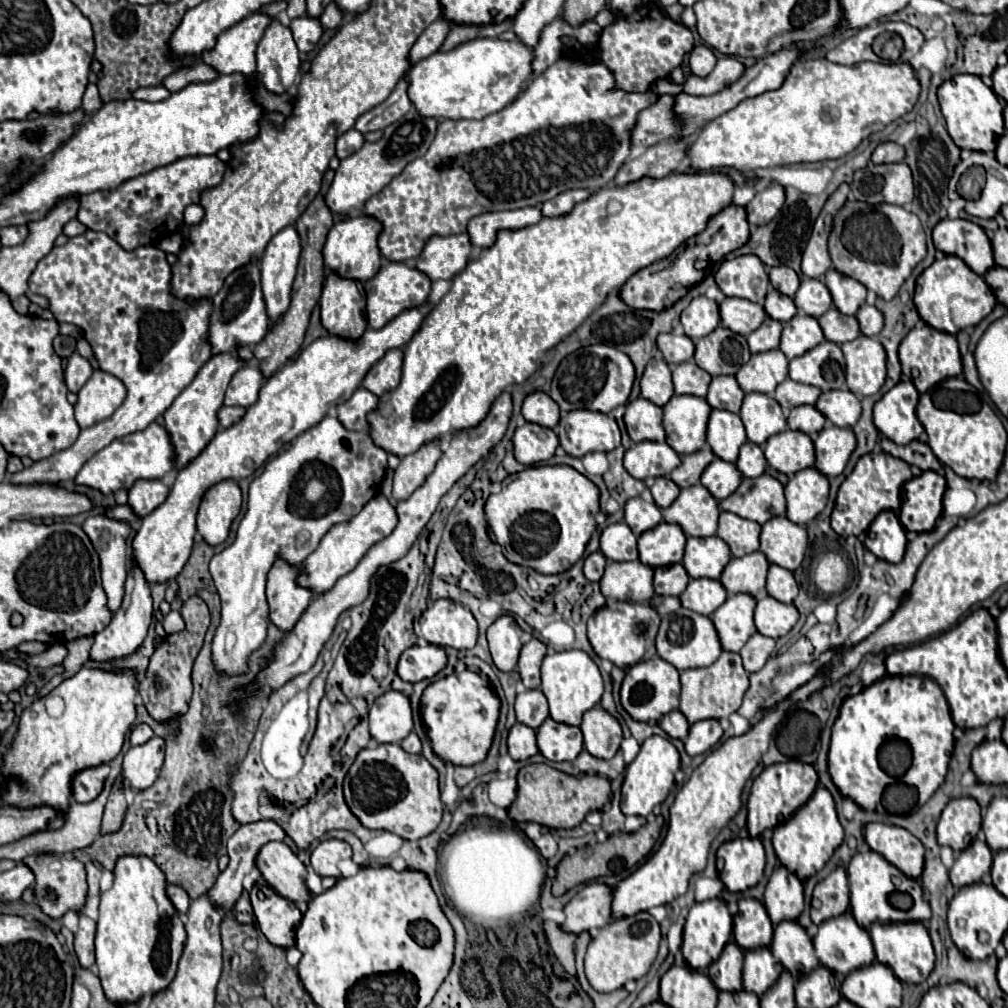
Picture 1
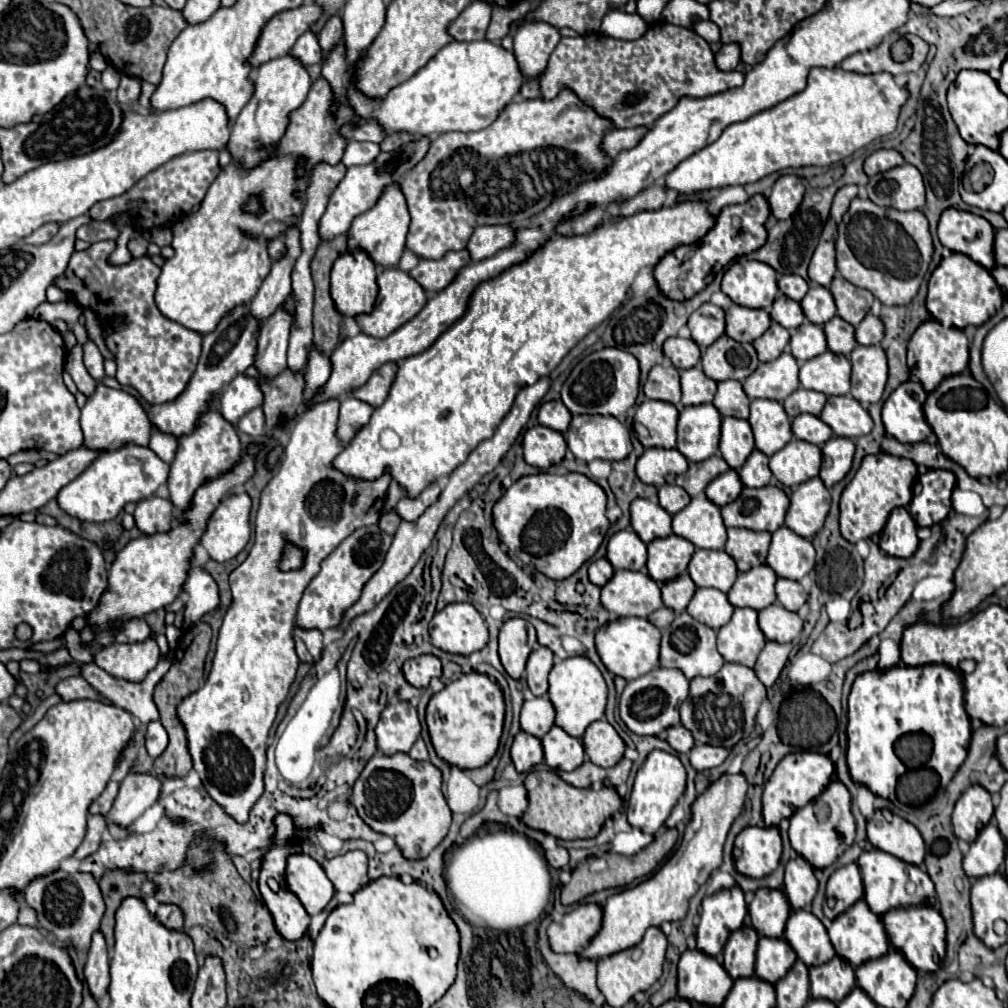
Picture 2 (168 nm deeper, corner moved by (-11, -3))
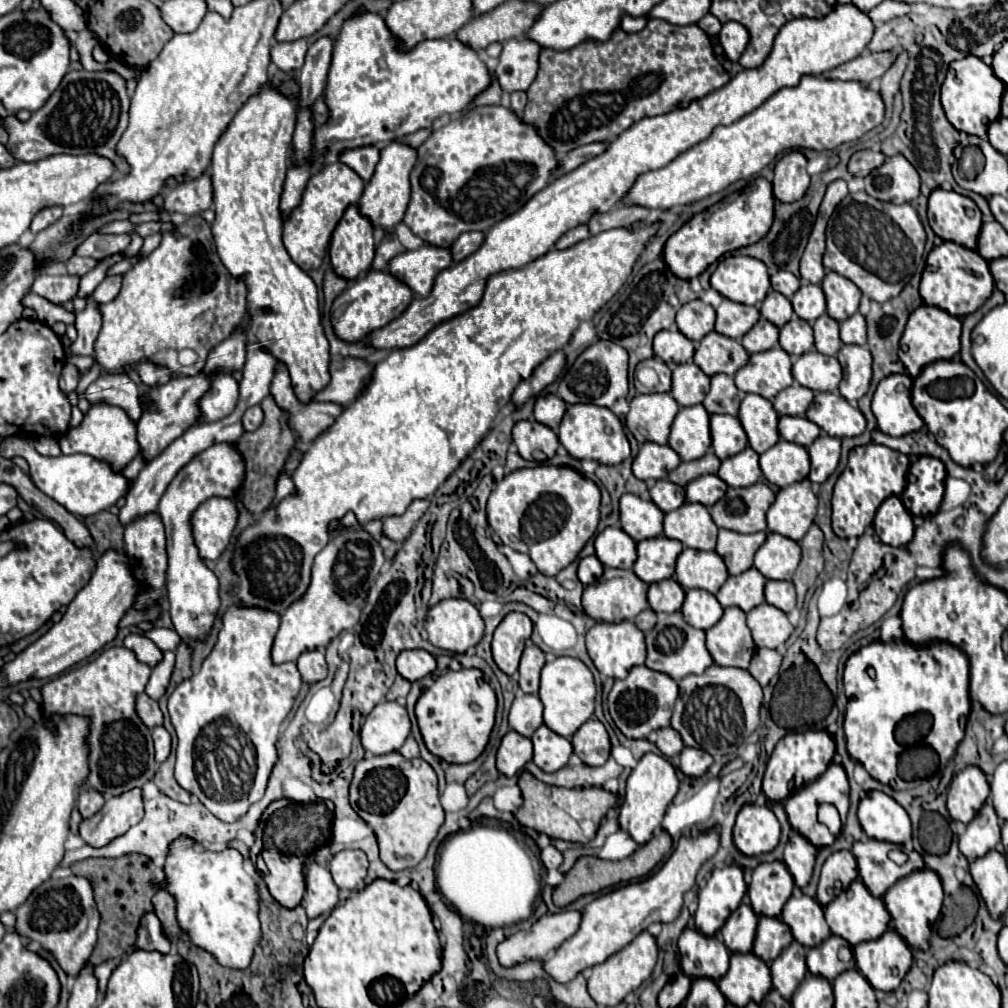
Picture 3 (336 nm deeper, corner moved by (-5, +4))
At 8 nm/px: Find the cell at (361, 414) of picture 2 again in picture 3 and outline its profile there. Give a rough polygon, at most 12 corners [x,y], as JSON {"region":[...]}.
{"region":[[278,365],[270,395],[288,415],[298,447],[326,431],[342,413],[336,403],[302,403]]}

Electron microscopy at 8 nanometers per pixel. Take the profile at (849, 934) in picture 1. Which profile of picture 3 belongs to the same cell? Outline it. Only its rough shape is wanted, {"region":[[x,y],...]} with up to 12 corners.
{"region":[[856,879],[824,907],[834,935],[852,947],[878,939],[890,913]]}

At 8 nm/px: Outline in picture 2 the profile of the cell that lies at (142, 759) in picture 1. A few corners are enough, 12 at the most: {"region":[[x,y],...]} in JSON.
{"region":[[130,772],[106,814],[130,826],[160,796],[162,778]]}

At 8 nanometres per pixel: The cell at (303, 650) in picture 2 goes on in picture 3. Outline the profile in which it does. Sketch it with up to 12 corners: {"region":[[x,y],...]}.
{"region":[[322,651],[296,661],[302,681],[320,683],[328,675]]}

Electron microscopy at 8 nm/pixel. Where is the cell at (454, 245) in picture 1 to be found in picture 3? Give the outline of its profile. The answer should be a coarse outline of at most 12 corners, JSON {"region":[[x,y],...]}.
{"region":[[422,245],[390,261],[390,275],[426,297],[452,265],[448,249]]}

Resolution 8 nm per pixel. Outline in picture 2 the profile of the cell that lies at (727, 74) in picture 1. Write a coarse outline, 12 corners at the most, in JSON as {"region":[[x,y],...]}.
{"region":[[690,28],[562,38],[542,98],[576,92],[616,128],[744,84]]}

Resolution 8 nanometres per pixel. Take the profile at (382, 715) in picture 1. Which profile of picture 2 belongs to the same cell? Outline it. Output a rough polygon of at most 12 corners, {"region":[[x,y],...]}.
{"region":[[392,702],[376,726],[378,750],[408,752],[420,736],[410,702]]}

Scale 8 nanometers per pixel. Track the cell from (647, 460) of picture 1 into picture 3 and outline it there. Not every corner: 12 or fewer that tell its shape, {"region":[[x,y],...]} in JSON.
{"region":[[644,443],[632,471],[638,479],[666,479],[680,465],[670,445]]}

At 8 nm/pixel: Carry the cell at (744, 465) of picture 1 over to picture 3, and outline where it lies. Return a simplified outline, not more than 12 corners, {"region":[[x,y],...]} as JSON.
{"region":[[746,447],[724,459],[718,477],[728,487],[760,479],[758,453]]}

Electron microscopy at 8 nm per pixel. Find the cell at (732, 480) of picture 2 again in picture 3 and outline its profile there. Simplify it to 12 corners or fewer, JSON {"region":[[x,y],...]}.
{"region":[[718,475],[688,483],[686,501],[712,507],[726,483]]}

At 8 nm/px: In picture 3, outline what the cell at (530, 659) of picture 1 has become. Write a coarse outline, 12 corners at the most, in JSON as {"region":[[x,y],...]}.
{"region":[[532,641],[520,659],[520,689],[538,693],[544,653]]}

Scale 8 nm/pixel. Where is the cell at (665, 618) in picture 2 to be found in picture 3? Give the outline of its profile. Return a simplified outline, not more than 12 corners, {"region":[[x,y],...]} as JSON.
{"region":[[644,611],[634,619],[640,631],[648,631],[656,625],[656,613]]}

